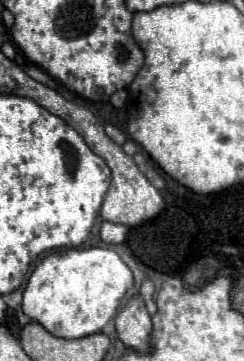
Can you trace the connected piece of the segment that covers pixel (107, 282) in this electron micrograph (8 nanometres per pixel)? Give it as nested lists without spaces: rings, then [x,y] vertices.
[[[113,249],[59,251],[45,257],[31,273],[23,293],[23,313],[41,323],[55,337],[81,339],[99,333],[113,319],[133,283],[131,269]]]

